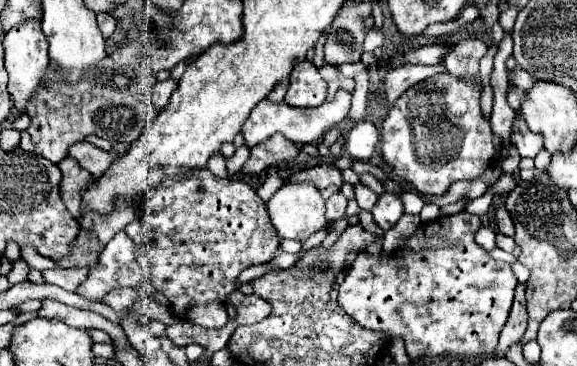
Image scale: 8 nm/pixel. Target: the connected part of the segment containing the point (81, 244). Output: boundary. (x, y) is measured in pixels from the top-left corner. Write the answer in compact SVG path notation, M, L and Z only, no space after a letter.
M80 233L70 245L70 255L54 261L58 263L58 267L64 267L64 269L82 269L92 263L98 263L102 249L104 247L98 243L98 237Z

